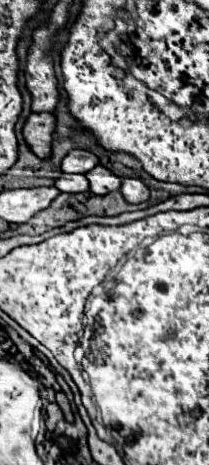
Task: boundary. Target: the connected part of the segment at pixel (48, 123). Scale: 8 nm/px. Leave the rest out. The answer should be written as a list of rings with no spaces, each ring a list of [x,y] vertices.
[[[48,112],[30,114],[22,126],[24,142],[38,158],[50,156],[52,134],[54,134],[54,116]]]

